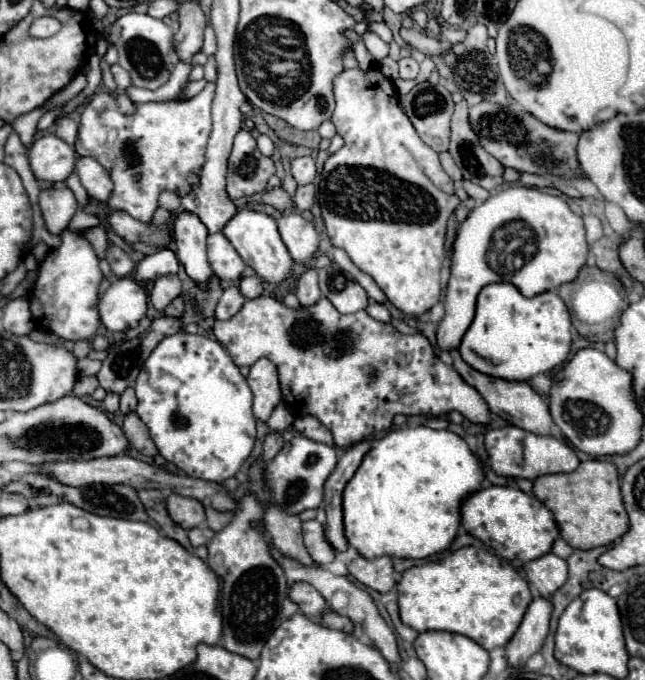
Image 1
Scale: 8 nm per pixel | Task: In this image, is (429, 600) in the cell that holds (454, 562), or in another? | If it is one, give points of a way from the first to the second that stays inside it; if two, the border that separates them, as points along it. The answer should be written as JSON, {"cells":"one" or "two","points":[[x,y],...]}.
{"cells":"one","points":[[465,564],[466,590],[452,602]]}

